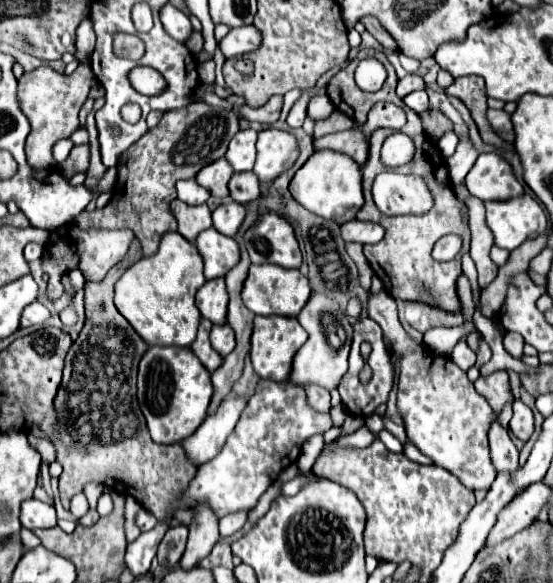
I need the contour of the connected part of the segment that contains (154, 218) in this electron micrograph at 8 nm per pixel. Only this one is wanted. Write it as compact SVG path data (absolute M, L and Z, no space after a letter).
M193 102L185 108L165 112L161 122L121 156L117 164L117 184L109 204L95 212L81 212L75 218L75 226L81 226L81 230L129 228L141 242L143 256L153 256L159 248L161 236L177 230L177 220L169 210L171 200L177 198L175 184L183 178L195 178L201 168L225 156L227 144L237 132L239 114L205 102Z

